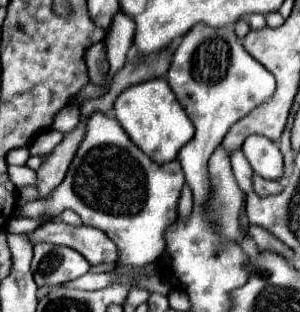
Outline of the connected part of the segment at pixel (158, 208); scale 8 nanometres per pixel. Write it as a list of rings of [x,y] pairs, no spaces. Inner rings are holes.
[[[92,114],[88,118],[86,136],[66,172],[62,184],[46,196],[46,200],[26,202],[22,212],[16,216],[40,218],[44,214],[62,214],[64,210],[74,210],[84,224],[100,228],[118,246],[120,266],[146,268],[156,262],[166,250],[166,228],[178,216],[180,190],[184,186],[184,172],[178,160],[168,164],[154,164],[146,154],[142,154],[132,140],[126,136],[118,120],[110,116]],[[118,186],[118,200],[108,200],[110,190]]]

